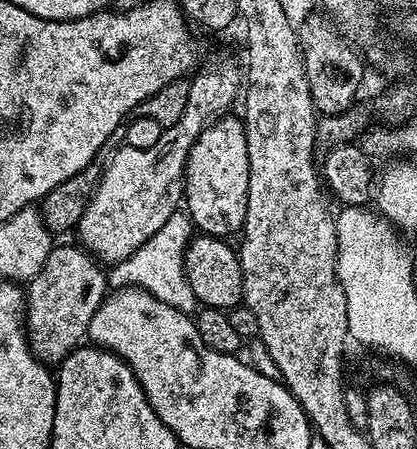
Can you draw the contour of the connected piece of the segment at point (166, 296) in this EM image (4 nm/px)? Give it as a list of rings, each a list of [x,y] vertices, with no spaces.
[[[179,212],[168,216],[168,220],[164,220],[164,228],[160,228],[160,232],[152,236],[152,240],[140,244],[140,248],[136,248],[132,256],[117,263],[109,271],[109,281],[118,288],[138,286],[159,298],[164,304],[172,304],[172,308],[193,315],[196,310],[196,299],[186,279],[186,255],[195,234],[196,227],[191,222],[189,213]]]

